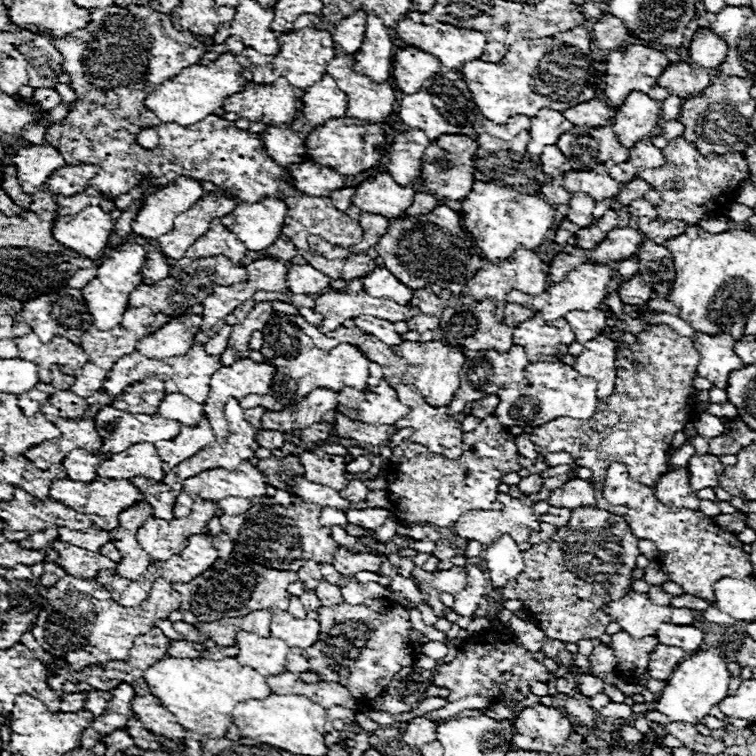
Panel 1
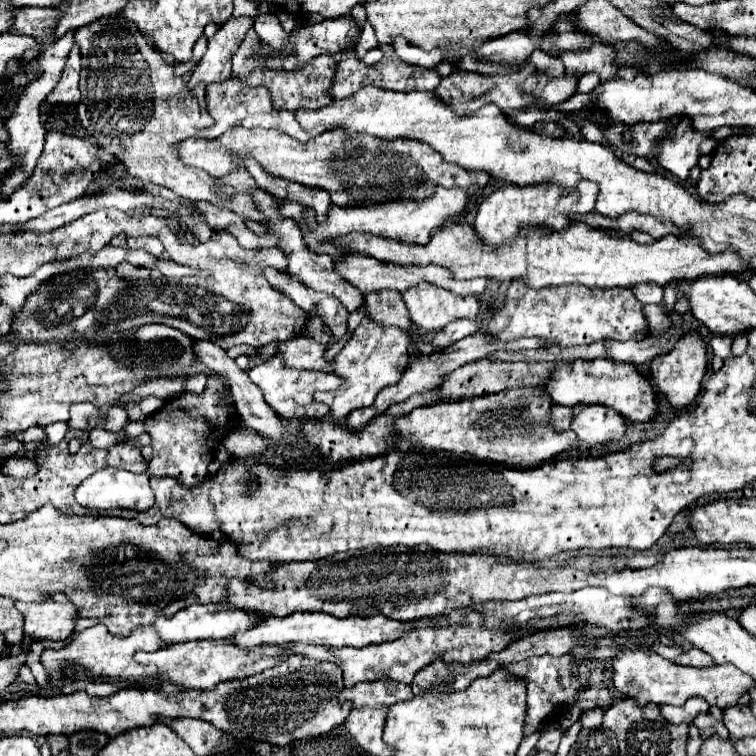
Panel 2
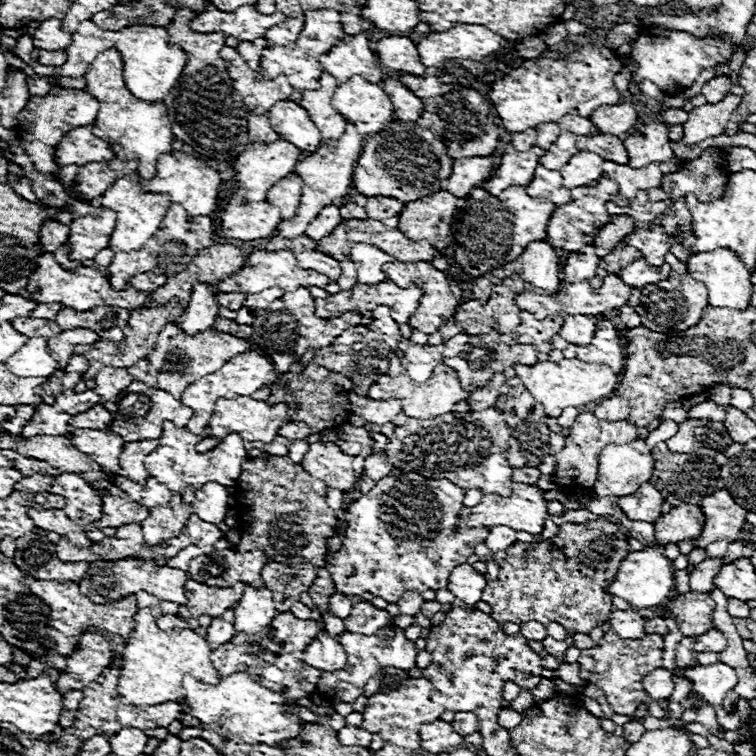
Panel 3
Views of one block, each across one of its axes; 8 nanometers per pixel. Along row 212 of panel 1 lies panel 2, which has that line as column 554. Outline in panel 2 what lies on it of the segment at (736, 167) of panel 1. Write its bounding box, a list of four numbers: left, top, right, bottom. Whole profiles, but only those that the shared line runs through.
[504,656,614,736]

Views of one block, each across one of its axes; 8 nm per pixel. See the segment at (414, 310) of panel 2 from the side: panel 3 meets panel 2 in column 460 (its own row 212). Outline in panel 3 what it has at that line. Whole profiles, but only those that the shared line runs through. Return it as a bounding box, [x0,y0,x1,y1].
[276,122,364,238]

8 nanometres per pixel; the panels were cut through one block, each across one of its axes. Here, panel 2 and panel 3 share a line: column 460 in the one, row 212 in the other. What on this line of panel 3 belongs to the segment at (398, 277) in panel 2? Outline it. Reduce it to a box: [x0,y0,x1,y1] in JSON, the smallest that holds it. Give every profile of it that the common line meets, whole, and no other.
[266,174,302,220]

